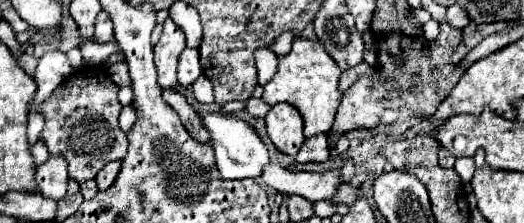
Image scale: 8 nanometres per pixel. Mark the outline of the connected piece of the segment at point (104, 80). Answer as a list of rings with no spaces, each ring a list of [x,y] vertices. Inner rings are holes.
[[[83,68],[83,70],[75,72],[71,78],[67,78],[67,82],[63,82],[63,86],[53,90],[53,94],[47,100],[43,100],[37,108],[39,114],[43,114],[43,118],[45,118],[45,128],[41,130],[39,140],[45,142],[47,150],[53,156],[63,156],[67,160],[69,178],[77,180],[79,184],[93,180],[105,164],[109,164],[113,160],[123,160],[127,154],[127,136],[121,132],[119,122],[117,122],[119,112],[121,112],[117,92],[119,92],[119,86],[115,86],[115,82],[111,82],[111,78],[105,70]]]

